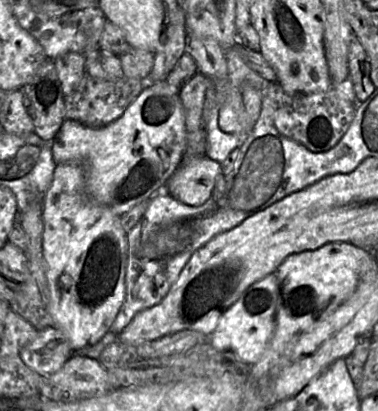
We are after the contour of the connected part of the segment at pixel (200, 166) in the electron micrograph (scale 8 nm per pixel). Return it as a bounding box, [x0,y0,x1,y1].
[165,155,221,207]

